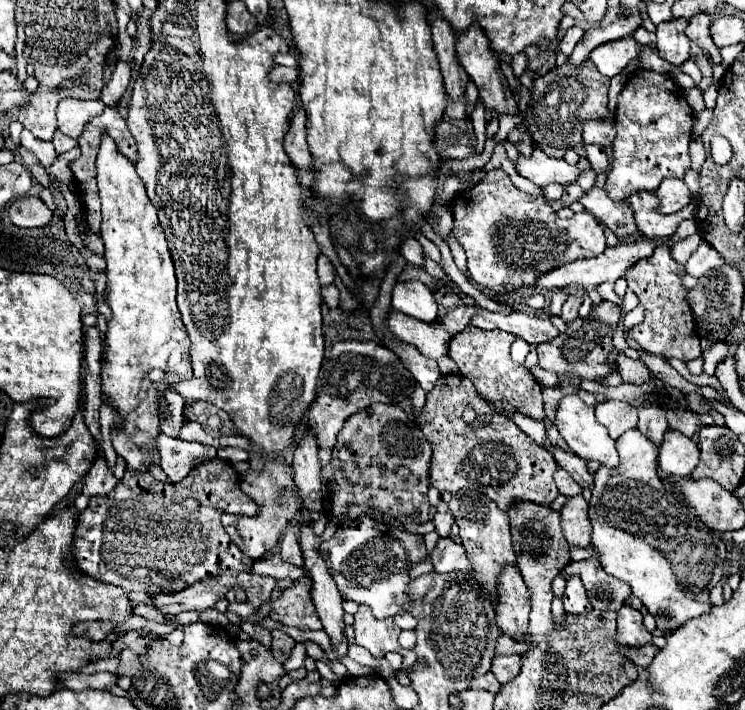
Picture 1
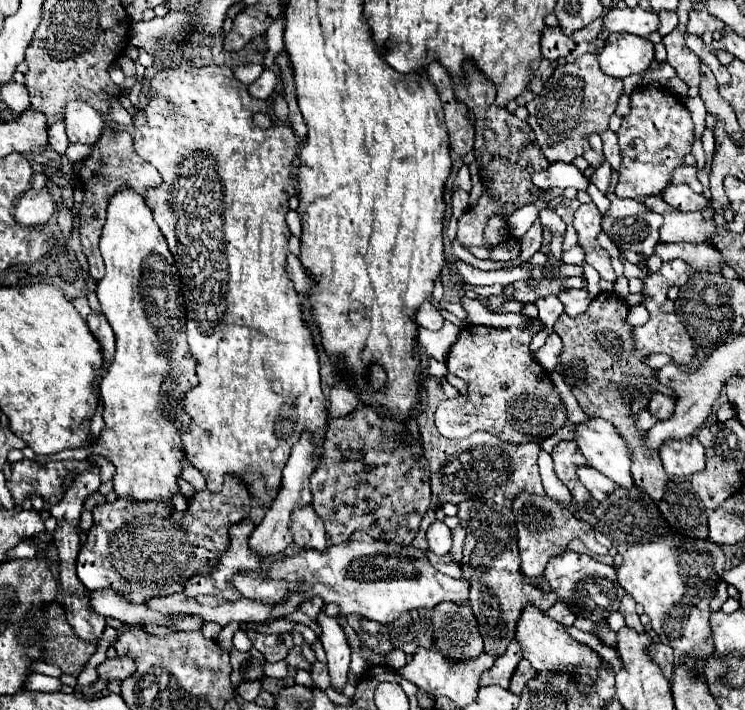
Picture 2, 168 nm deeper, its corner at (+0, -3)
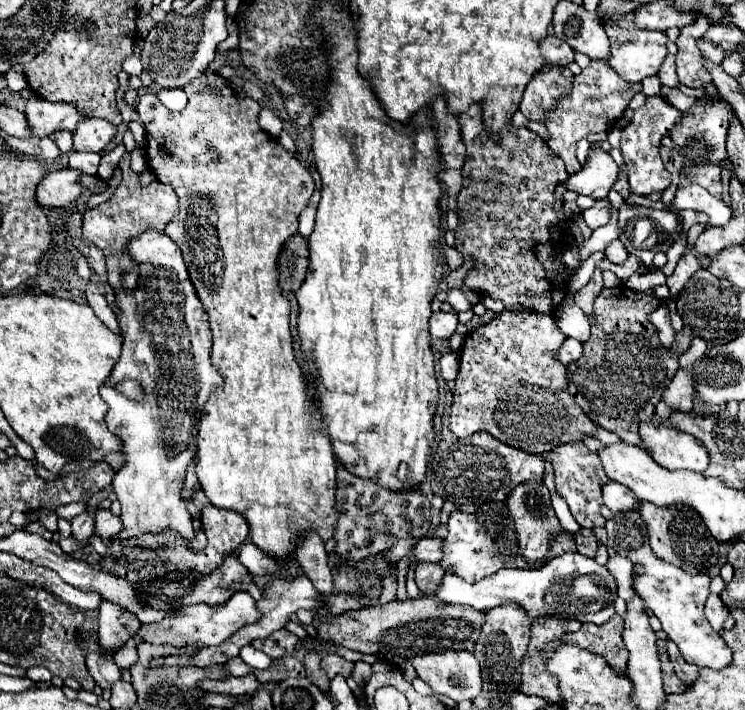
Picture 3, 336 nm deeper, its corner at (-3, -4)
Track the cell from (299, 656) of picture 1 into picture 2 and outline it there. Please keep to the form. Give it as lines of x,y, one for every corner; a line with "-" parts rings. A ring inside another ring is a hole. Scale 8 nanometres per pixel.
278,661
278,663
266,663
266,665
264,665
264,675
266,675
266,677
284,679
284,677
288,675
288,669
286,669
286,661

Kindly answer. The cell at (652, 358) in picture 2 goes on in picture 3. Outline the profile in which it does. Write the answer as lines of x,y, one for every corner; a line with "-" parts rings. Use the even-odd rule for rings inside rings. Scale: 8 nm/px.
695,338
691,342
691,348
681,356
681,366
691,366
695,364
695,360
699,360
703,354
705,354
705,348
707,348
707,342
703,338

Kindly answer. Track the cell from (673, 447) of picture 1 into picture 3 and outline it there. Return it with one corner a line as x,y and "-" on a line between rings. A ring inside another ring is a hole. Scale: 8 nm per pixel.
657,416
639,422
639,438
651,458
663,468
705,472
709,464
709,454
695,436
681,432
671,422
659,420

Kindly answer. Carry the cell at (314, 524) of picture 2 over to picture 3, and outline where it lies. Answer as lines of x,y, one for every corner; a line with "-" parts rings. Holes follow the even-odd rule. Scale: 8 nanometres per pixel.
307,532
303,542
297,546
295,560
305,572
305,576
313,582
313,586
319,590
319,594
331,594
333,592
333,576
327,564
327,552
317,536
317,532

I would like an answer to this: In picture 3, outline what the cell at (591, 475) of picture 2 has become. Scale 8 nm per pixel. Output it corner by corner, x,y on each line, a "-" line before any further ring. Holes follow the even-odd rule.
607,482
605,484
603,500
605,500
605,506
613,512
637,510
637,506
639,506
637,496
633,496
633,492
629,492
629,488
625,488
623,484
617,484
617,482

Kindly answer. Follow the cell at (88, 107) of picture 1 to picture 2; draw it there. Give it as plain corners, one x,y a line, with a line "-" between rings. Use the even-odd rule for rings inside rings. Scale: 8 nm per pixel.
84,101
66,103
64,123
70,143
86,143
86,145
94,145
94,139
98,139
102,127
106,127
102,115

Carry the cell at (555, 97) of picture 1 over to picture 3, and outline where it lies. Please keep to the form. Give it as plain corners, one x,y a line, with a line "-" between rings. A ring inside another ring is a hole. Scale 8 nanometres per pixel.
591,60
591,64
573,78
571,94
561,98
559,108
555,112
549,112
549,116
545,118
545,126
549,132
547,146
565,162
569,174
575,174
581,168
575,156
577,142
591,132
609,130
609,126
623,114
637,92
641,92
641,84
625,82
605,60

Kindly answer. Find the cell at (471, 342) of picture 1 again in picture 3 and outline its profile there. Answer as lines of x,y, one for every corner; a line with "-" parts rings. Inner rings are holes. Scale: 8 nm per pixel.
503,310
495,314
489,324
469,332
461,348
461,366
455,380
453,406
449,414
451,432
459,438
465,438
485,430
503,444
529,454
545,454
559,444
579,442
583,440
583,436
595,436
597,424
591,422
589,416
585,416
585,412
577,408
573,396
569,396
567,366
555,358
563,340
565,334
559,330
555,318
537,312
513,314
509,310

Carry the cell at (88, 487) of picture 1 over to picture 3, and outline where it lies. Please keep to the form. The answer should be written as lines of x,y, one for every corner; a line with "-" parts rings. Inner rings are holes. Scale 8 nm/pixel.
83,512
83,514
79,514
79,516
73,518
71,528
73,528
73,534
71,534
71,536
73,536
75,540
79,540
79,542
83,544
83,548
87,548
87,546
89,546
89,538
91,538
93,532
95,532
95,522
93,522
93,518
91,518
87,512

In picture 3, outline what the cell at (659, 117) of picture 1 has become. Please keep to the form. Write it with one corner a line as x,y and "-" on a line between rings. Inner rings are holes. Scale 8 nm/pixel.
649,96
647,102
639,110
635,110
629,126
623,128
621,152
623,152
623,162
627,166
627,180
629,180
631,192
635,194
663,192
671,184
671,174
665,170
661,162
659,146
661,146
661,138
669,134
669,130
677,124
679,118
681,118
681,112
673,108
669,102
665,102
661,96

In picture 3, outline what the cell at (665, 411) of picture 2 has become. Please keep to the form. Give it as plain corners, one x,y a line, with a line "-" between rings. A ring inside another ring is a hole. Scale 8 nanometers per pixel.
679,368
675,378
671,380
671,384
667,386
667,390
663,392
663,400
681,412
689,412
693,410
693,396
695,394
695,386
693,386
693,370
691,368

